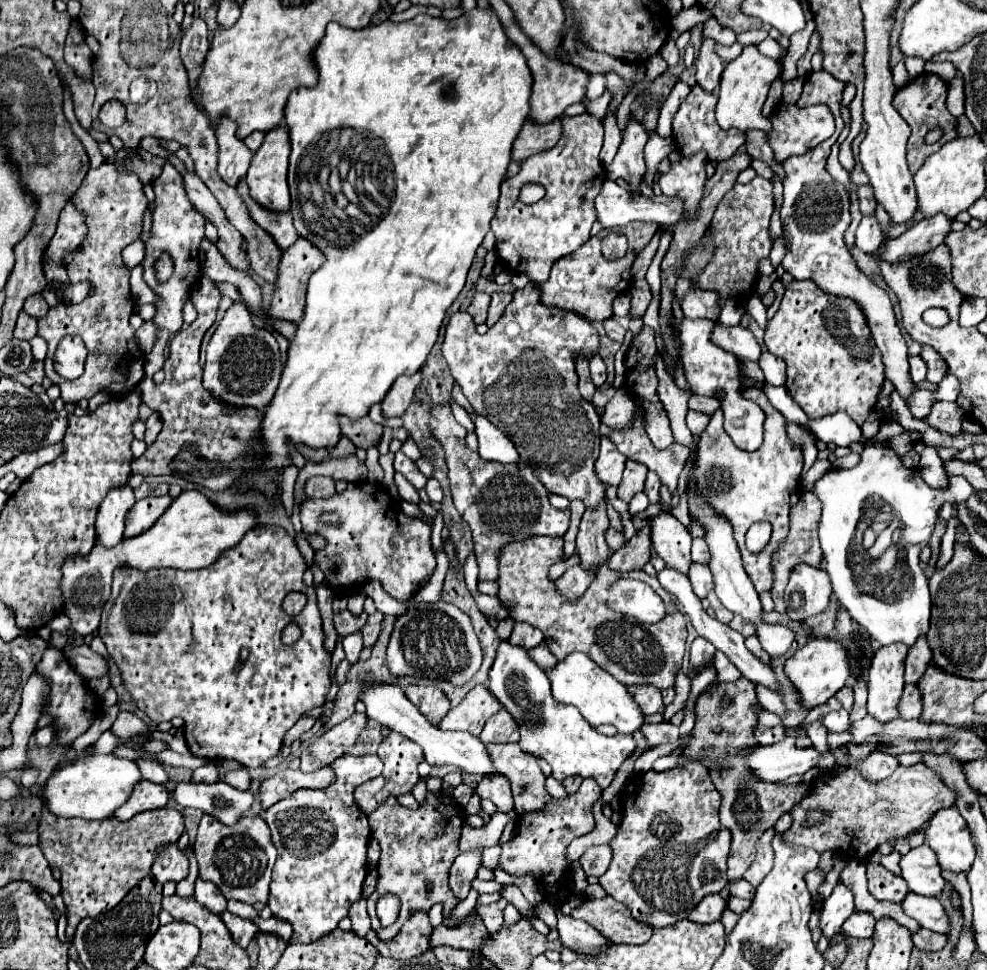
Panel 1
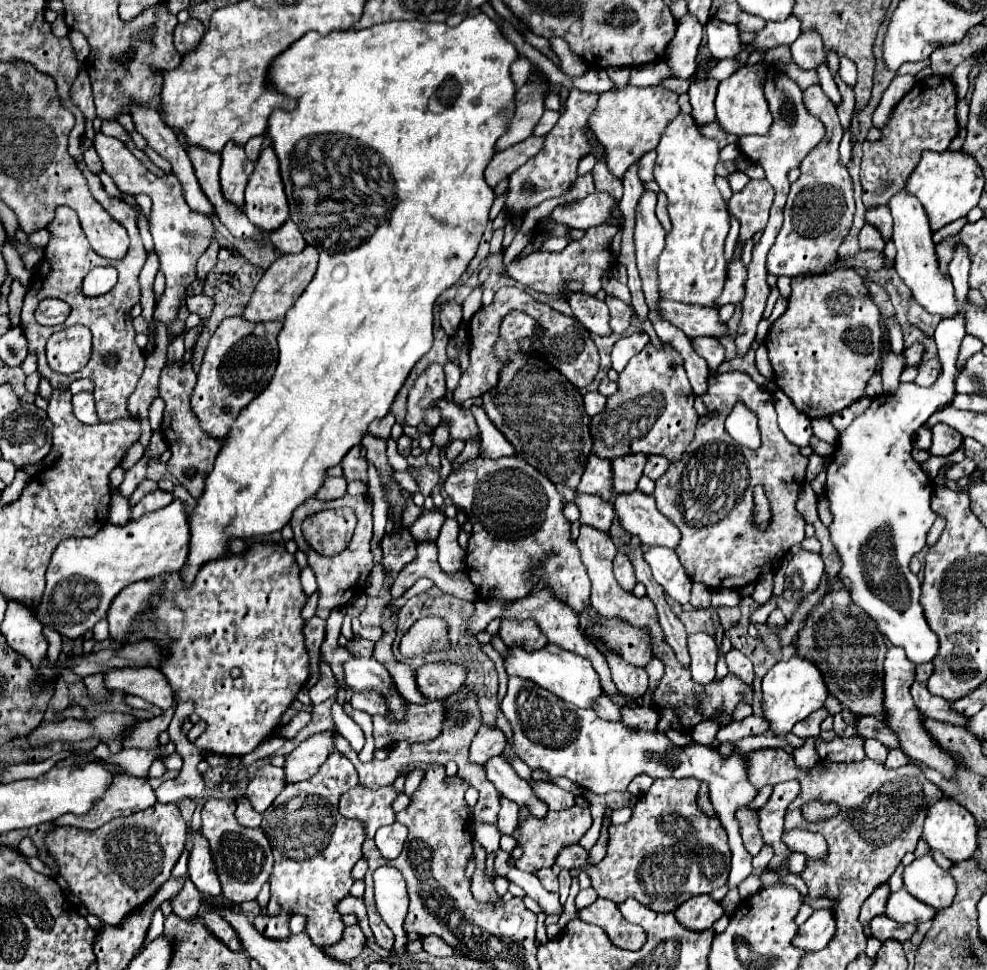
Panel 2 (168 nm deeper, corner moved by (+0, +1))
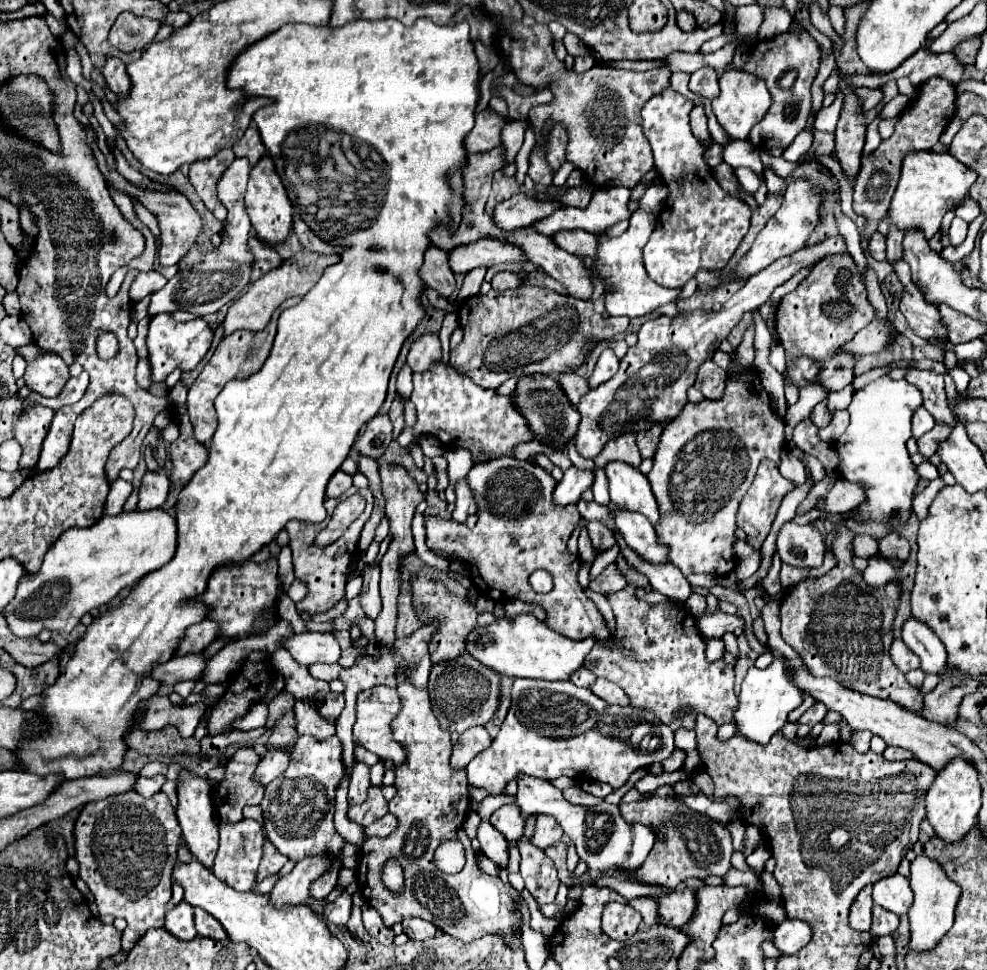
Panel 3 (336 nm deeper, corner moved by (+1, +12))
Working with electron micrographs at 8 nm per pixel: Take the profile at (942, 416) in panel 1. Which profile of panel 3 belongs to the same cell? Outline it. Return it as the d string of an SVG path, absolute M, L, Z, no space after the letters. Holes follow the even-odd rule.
M936 425L932 431L924 433L924 435L918 439L920 455L924 455L924 459L930 459L930 457L936 453L938 445L940 445L946 437L950 437L950 433L952 433L952 425Z

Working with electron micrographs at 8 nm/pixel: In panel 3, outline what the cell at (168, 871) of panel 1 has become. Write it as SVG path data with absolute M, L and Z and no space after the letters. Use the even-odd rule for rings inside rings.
M180 901L166 913L166 923L164 927L174 933L178 939L194 939L196 929L194 929L194 907L186 905L186 901Z

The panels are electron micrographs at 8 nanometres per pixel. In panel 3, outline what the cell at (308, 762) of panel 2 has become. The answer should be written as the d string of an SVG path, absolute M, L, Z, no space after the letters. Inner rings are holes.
M268 749L268 753L258 763L254 777L262 785L268 785L272 779L280 777L286 771L286 765L290 763L290 753L292 749Z

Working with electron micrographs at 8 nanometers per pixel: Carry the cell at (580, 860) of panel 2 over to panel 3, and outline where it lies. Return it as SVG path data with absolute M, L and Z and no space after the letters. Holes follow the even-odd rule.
M538 815L536 821L536 833L530 839L530 843L534 843L540 849L552 847L554 843L562 843L564 841L564 833L562 827L558 825L558 821L554 821L554 817L548 815Z

